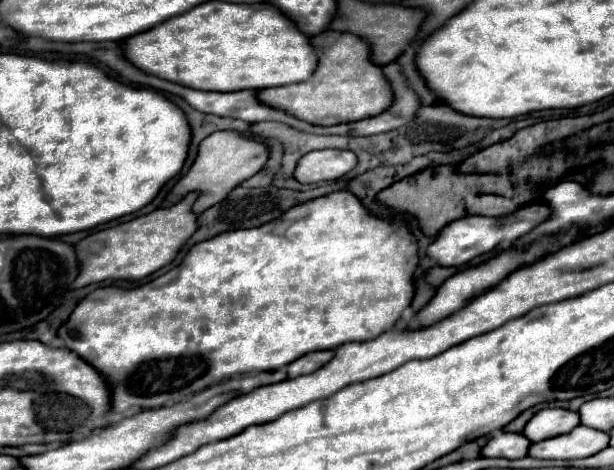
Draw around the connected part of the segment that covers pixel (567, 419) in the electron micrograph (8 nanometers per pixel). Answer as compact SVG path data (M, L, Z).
M544 408L532 416L524 428L524 436L560 436L580 424L580 418L572 410Z

